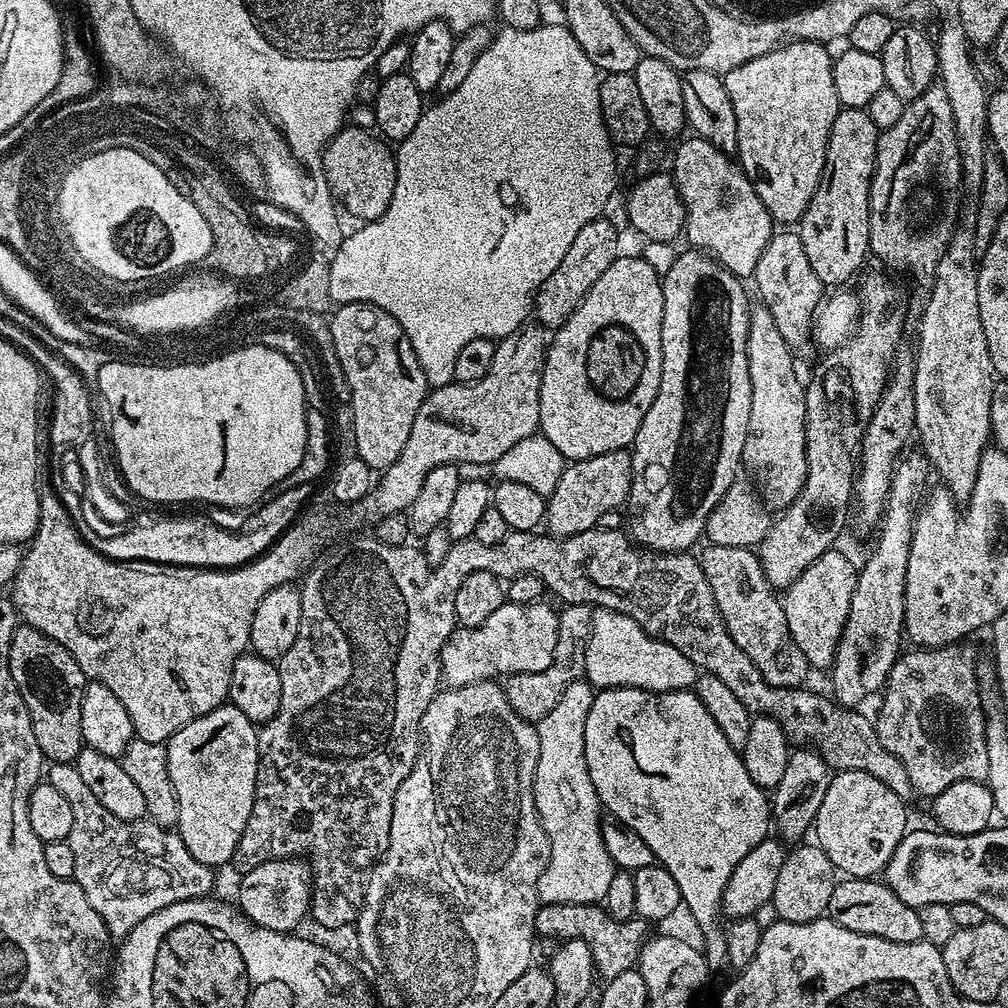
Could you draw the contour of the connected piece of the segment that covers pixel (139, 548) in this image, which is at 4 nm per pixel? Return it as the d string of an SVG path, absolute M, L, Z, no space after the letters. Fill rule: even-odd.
M99 518L81 521L81 529L84 538L88 541L96 552L100 552L106 558L111 560L149 560L155 564L170 564L182 568L194 568L197 570L227 570L255 560L261 552L267 552L277 540L285 533L285 528L276 520L276 524L267 524L267 526L258 526L257 528L248 528L244 532L228 533L224 528L215 528L211 519L204 518L201 524L155 524L154 526L142 526L135 528L125 527L117 536L112 536L109 540L104 540L104 530L106 524Z

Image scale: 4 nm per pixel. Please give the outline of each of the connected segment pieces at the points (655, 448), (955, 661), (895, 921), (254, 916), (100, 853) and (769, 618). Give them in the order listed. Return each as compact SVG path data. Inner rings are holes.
M687 250L680 257L672 260L670 270L662 273L664 286L664 309L662 310L662 378L660 389L650 406L646 410L646 418L642 418L642 426L638 426L636 439L630 445L632 454L632 485L628 495L627 511L630 513L630 535L637 545L653 552L686 552L693 546L696 539L704 536L704 526L707 524L714 506L737 483L736 471L741 471L742 457L748 427L750 426L750 398L752 397L752 383L750 382L750 366L746 362L746 334L748 333L748 314L750 299L744 293L741 277L727 272L719 260L700 250Z
M968 642L947 644L944 648L925 648L923 650L905 651L897 656L888 675L888 682L882 689L884 701L880 704L880 713L874 716L876 733L902 762L906 775L912 783L913 793L920 792L925 798L942 794L954 782L979 780L987 778L986 734L984 733L984 712L980 705L979 682L976 679L976 652Z
M876 878L841 879L830 894L826 916L827 919L838 922L838 926L854 930L854 934L886 938L886 942L916 944L924 939L917 909L906 906L898 894L894 894L887 884Z
M300 858L271 860L254 866L254 870L243 873L240 879L240 901L238 907L248 919L258 926L275 932L292 932L312 907L314 877L305 861Z
M49 763L46 780L70 802L74 826L70 826L67 841L70 850L74 850L74 879L91 896L94 910L107 922L109 937L123 938L142 918L150 918L150 914L179 900L204 898L211 893L208 891L212 888L213 869L198 862L175 831L152 826L145 836L128 840L129 821L114 818L94 798L78 775L75 763Z
M708 544L704 553L699 553L698 559L706 576L706 582L710 584L710 590L714 592L714 602L718 606L718 614L722 616L722 622L730 634L730 638L758 666L762 678L779 688L799 688L810 673L808 659L798 650L794 638L788 629L786 614L781 597L768 586L768 579L760 565L760 557L752 548L739 548L738 546L718 546Z

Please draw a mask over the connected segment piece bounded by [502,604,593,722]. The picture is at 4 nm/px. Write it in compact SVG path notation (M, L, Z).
M591 604L561 607L558 612L557 646L553 663L538 673L522 672L503 677L504 696L522 719L539 722L554 706L554 702L558 702L565 686L584 676L584 650L592 637L592 610Z

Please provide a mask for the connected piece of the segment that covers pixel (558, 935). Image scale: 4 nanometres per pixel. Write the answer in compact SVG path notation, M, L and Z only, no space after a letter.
M540 904L536 909L536 931L541 937L553 936L556 942L581 940L590 946L592 962L596 967L595 975L604 976L605 981L613 980L618 974L633 971L636 958L640 955L640 946L645 939L645 921L639 918L631 920L615 920L610 918L600 904Z

